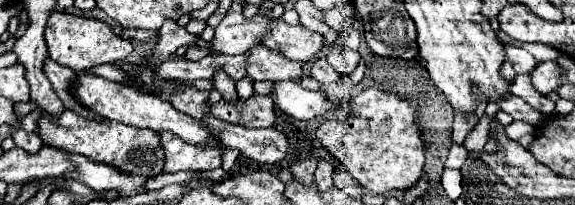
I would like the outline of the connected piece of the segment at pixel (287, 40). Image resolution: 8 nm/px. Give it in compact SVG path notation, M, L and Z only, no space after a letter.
M281 19L271 23L271 33L263 39L263 45L279 51L287 59L309 61L323 49L323 35L305 29L303 25L287 25Z

